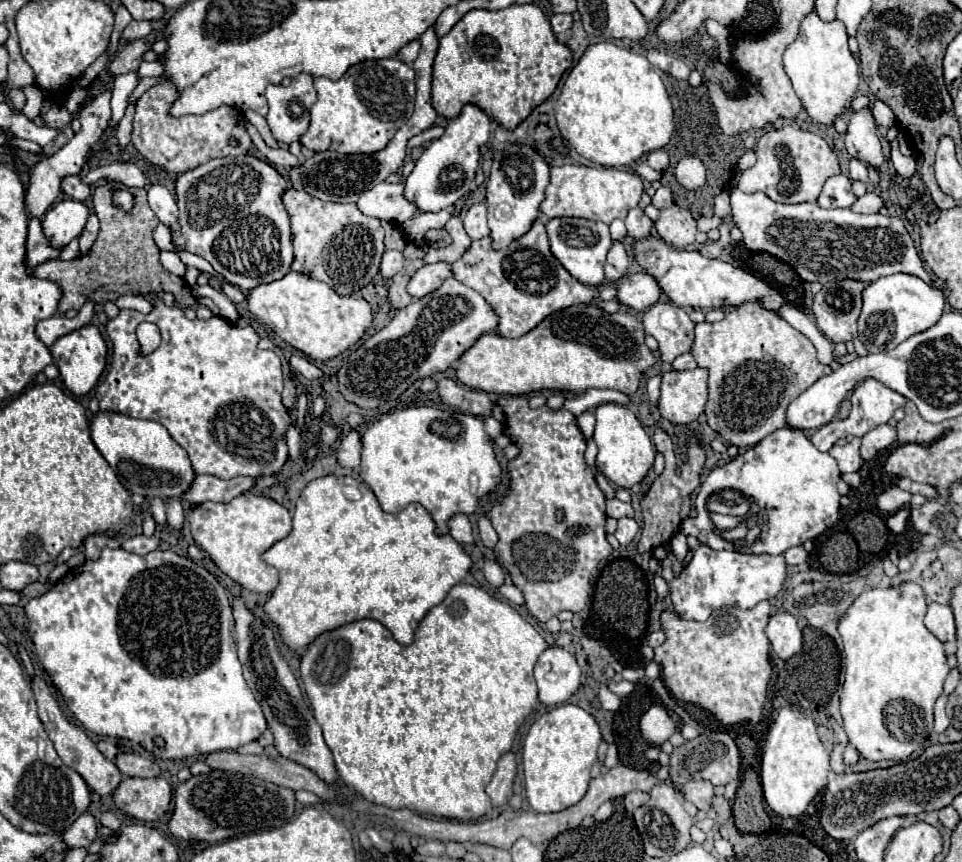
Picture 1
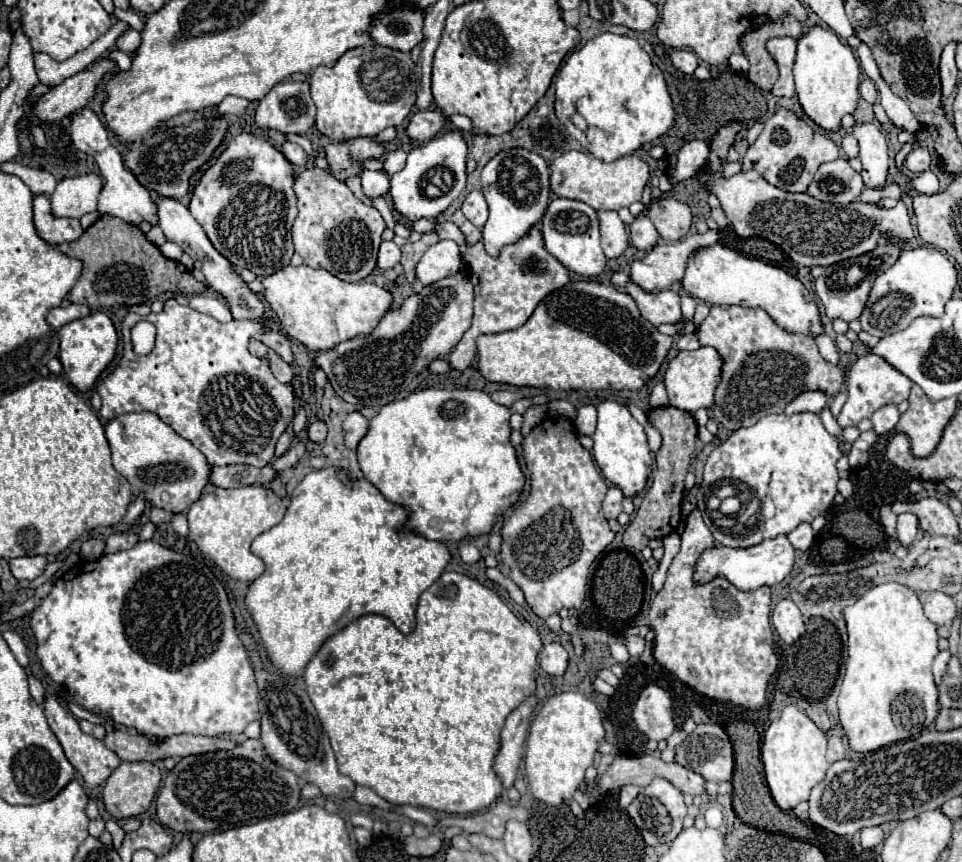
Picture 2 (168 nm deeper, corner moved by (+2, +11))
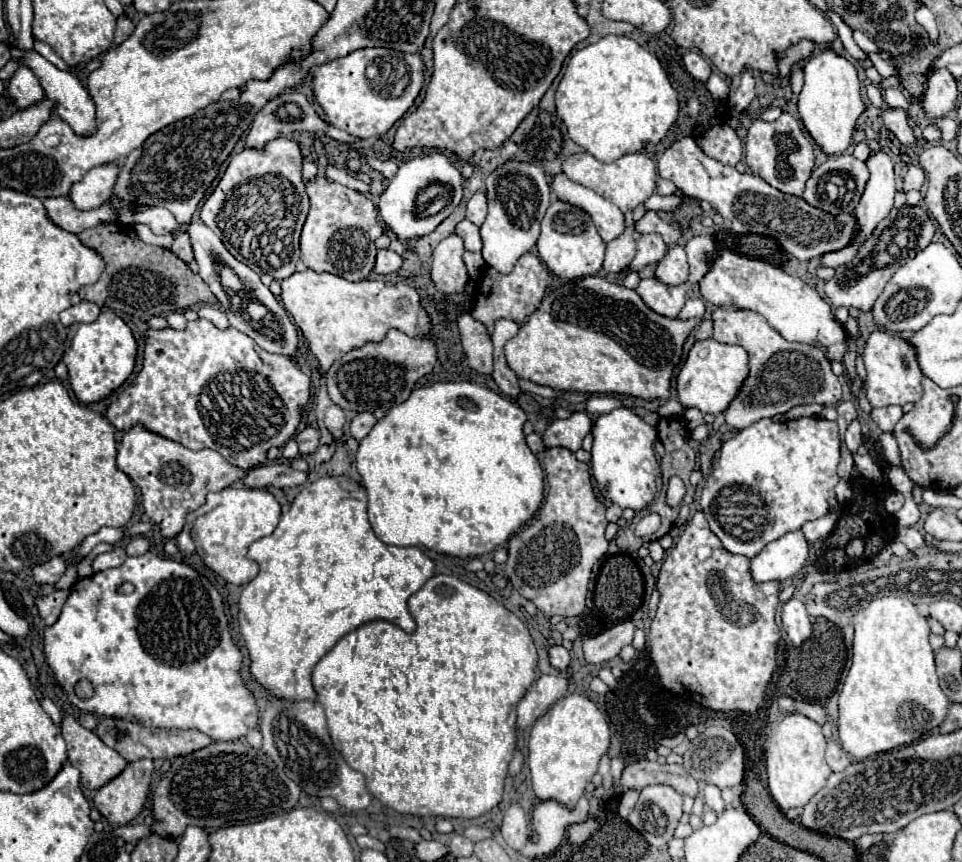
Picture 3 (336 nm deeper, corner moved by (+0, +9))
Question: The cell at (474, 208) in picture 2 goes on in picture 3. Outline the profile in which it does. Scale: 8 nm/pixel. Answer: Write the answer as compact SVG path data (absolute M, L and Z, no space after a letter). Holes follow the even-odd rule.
M477 192L471 196L471 200L467 202L467 218L475 224L481 226L483 220L487 216L487 198L483 192Z

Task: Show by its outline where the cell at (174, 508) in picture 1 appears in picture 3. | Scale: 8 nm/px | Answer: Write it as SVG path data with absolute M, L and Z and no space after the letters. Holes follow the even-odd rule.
M187 528L177 536L177 546L179 546L181 552L187 552L187 554L195 552L195 544L193 544L193 538L191 538L191 534L189 534Z

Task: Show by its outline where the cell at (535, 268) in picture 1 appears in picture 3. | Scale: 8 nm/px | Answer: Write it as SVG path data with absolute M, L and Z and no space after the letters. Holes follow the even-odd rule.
M531 252L523 254L519 258L515 270L507 276L499 274L497 270L485 268L485 274L483 274L483 278L477 286L477 294L475 294L473 318L483 322L489 332L493 330L493 324L499 318L507 318L507 320L513 320L517 324L523 324L523 320L527 320L527 316L539 308L541 298L545 296L545 290L549 284L551 284L551 274L547 272L547 268L539 260L539 256L535 256Z

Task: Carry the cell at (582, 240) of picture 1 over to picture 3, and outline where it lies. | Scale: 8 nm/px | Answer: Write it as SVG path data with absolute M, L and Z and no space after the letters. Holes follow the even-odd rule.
M555 200L541 222L541 236L537 240L537 254L547 270L559 278L575 280L583 276L593 276L601 270L605 256L605 242L601 240L591 216L577 206Z

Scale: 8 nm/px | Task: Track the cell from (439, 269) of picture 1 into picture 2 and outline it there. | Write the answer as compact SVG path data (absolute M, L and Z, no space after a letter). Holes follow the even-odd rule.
M439 240L419 260L415 274L421 284L433 284L441 278L457 274L461 268L459 246L453 240Z

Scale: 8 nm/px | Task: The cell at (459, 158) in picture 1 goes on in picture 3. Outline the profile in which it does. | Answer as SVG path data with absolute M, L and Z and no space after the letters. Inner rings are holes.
M431 152L425 156L415 156L399 166L395 178L381 194L377 210L381 222L399 240L413 240L431 234L457 208L461 196L463 178L459 170L451 164L449 156L443 156L441 152Z

